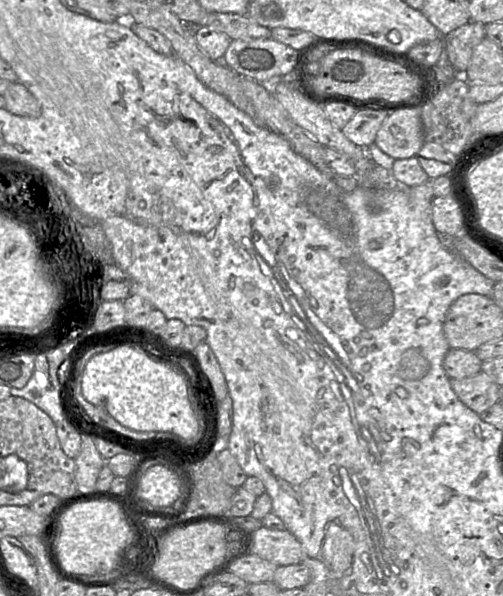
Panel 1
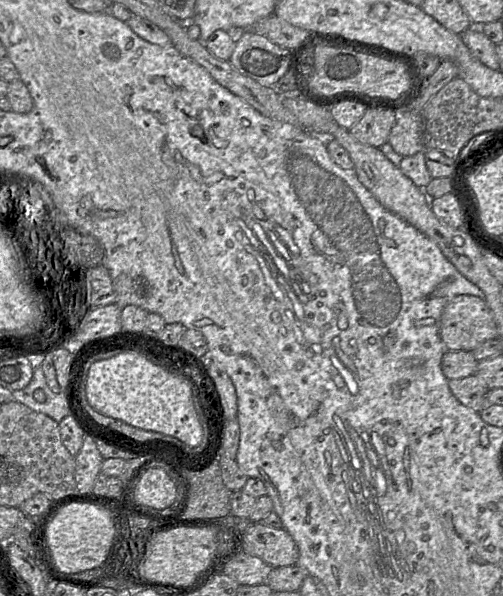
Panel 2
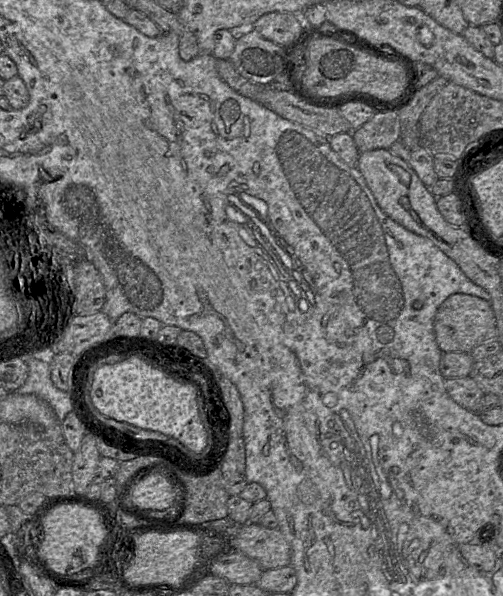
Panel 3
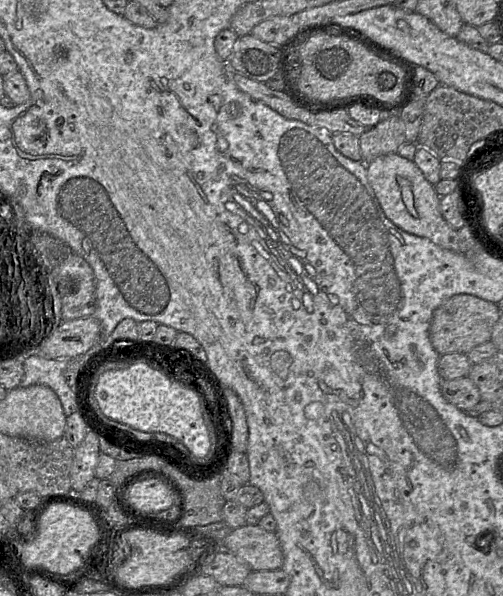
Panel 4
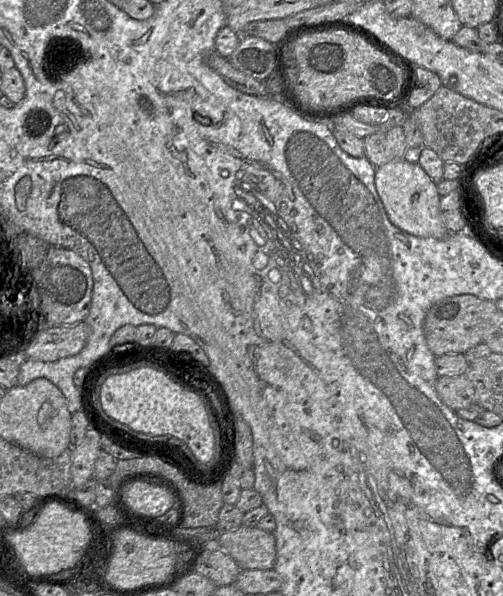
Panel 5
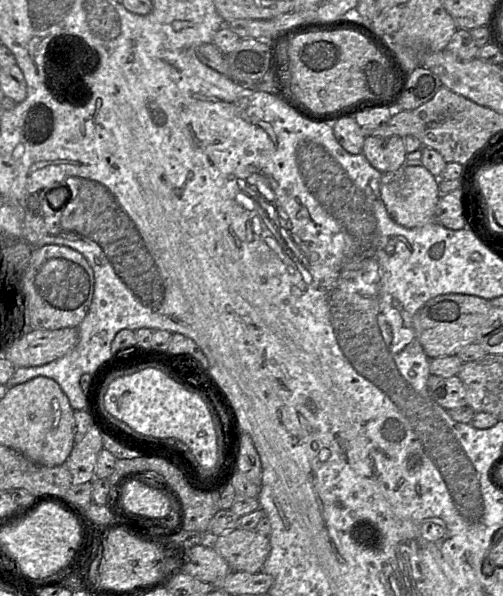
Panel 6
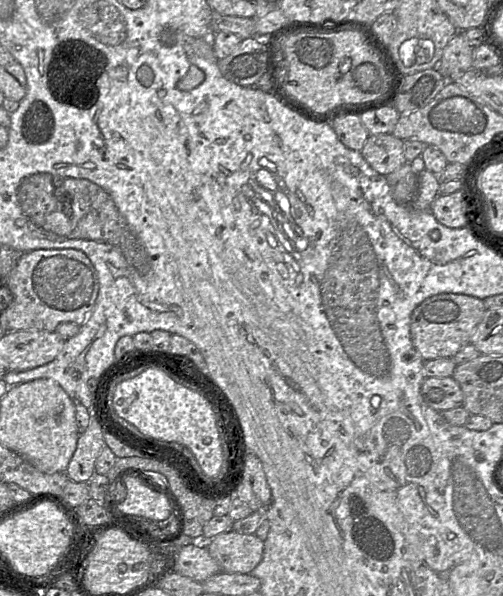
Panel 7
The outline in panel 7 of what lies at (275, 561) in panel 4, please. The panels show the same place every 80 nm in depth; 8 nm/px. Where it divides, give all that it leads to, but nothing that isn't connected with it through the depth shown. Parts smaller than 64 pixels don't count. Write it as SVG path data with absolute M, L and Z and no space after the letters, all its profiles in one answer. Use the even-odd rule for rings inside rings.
M230 531L207 540L206 548L220 571L250 574L262 560L264 541L255 534Z

